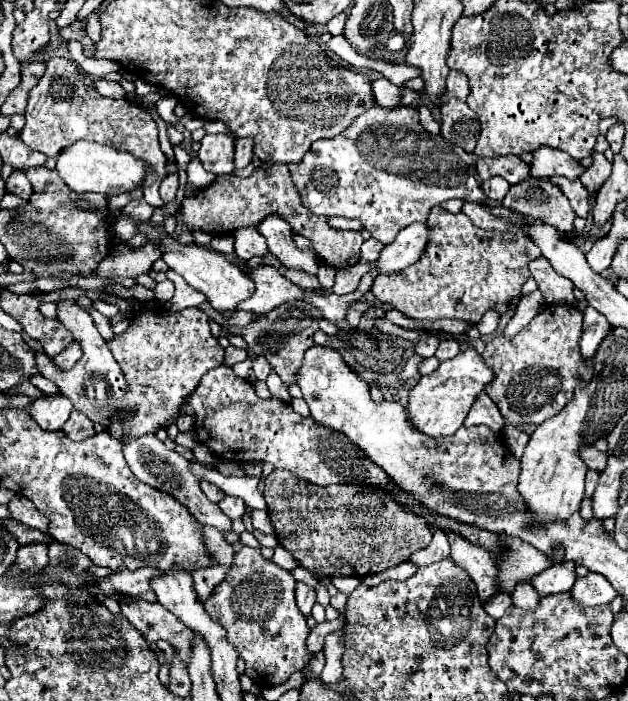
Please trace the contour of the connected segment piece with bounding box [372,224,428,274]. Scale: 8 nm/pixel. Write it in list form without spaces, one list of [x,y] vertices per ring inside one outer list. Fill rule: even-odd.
[[[412,224],[400,230],[396,240],[380,250],[378,260],[372,262],[380,274],[396,274],[414,264],[428,242],[428,228],[424,224]]]

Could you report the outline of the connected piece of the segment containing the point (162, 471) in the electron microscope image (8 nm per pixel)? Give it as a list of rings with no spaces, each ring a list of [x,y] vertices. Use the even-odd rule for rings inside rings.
[[[144,434],[140,438],[132,438],[132,442],[124,442],[124,458],[130,466],[130,470],[134,472],[134,476],[150,486],[156,486],[158,490],[174,496],[180,504],[188,506],[188,510],[194,514],[194,518],[202,524],[210,524],[222,532],[230,532],[230,518],[222,514],[222,510],[212,504],[204,492],[200,490],[200,482],[198,478],[192,474],[192,470],[188,468],[188,460],[182,458],[178,452],[168,450],[154,434]]]

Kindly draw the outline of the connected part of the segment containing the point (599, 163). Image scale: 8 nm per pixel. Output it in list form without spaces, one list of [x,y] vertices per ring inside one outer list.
[[[594,152],[594,154],[592,154],[592,164],[590,164],[590,166],[584,170],[584,174],[580,176],[580,180],[584,182],[584,186],[586,186],[588,192],[590,192],[590,204],[594,204],[592,196],[594,196],[594,192],[600,188],[600,184],[608,178],[608,174],[610,174],[610,162],[604,158],[602,152]]]

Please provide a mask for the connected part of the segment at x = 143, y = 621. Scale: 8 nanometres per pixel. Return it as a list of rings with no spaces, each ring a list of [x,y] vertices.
[[[130,600],[122,604],[122,614],[142,632],[146,640],[168,640],[170,646],[174,646],[180,652],[180,658],[188,662],[192,630],[188,630],[188,626],[184,626],[172,612],[164,610],[162,604]]]

